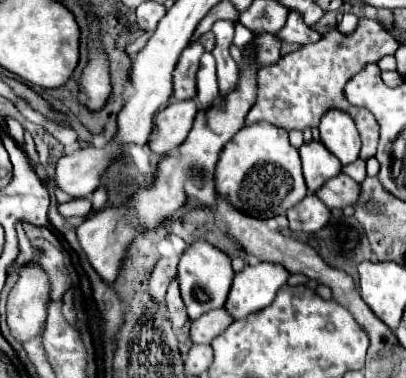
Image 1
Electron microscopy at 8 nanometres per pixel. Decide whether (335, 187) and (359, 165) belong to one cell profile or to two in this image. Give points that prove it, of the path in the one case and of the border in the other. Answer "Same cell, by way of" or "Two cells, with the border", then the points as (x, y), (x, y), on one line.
Two cells, with the border (342, 171), (344, 172), (344, 174), (347, 174), (350, 178), (353, 178), (353, 181), (361, 183)

